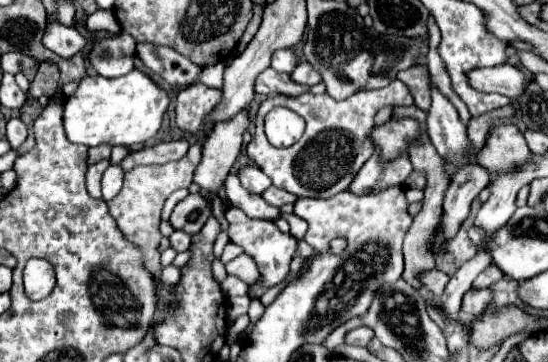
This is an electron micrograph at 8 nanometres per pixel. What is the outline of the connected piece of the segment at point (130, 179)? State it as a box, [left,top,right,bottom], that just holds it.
[109,143,201,277]

